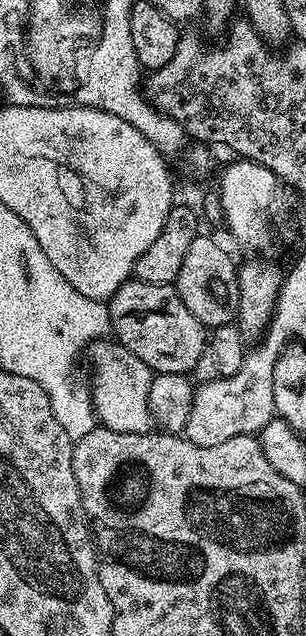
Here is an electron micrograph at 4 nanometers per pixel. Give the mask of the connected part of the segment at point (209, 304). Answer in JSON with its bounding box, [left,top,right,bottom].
[173,233,239,329]

